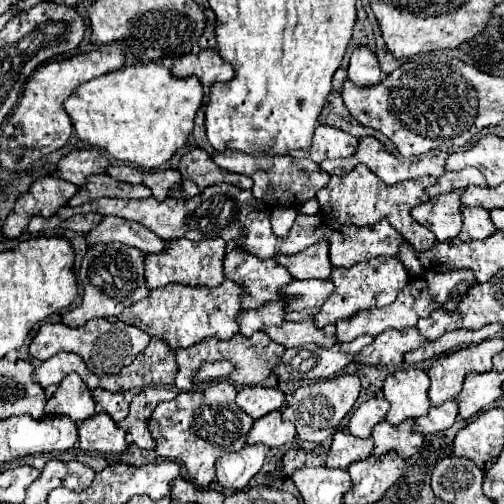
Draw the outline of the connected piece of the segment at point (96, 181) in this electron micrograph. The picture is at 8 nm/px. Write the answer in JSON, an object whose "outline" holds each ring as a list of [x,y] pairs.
{"outline":[[[96,174],[92,176],[92,180],[88,180],[86,186],[82,186],[78,190],[76,196],[72,196],[72,200],[68,202],[70,206],[80,206],[104,196],[116,196],[116,198],[148,198],[150,196],[150,188],[146,186],[134,186],[128,182],[118,182],[108,174]]]}

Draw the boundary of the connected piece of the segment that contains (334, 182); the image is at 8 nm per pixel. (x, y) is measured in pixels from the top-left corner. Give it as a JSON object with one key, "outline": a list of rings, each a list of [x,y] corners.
{"outline":[[[358,164],[354,170],[350,170],[346,176],[330,176],[330,182],[316,194],[322,214],[328,218],[334,218],[334,222],[338,224],[354,224],[358,228],[362,226],[372,226],[384,218],[388,218],[388,222],[418,250],[418,252],[426,252],[428,248],[434,246],[436,236],[424,228],[422,224],[418,224],[412,218],[412,208],[416,208],[418,204],[428,200],[426,194],[427,184],[436,184],[437,179],[431,176],[421,178],[421,180],[406,180],[406,182],[398,182],[398,184],[384,184],[380,178],[376,178],[364,164]]]}

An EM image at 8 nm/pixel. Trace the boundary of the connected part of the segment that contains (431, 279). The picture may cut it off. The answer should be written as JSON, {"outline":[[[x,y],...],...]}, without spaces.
{"outline":[[[426,272],[424,278],[428,280],[432,298],[436,302],[444,302],[444,300],[454,298],[456,296],[454,288],[460,282],[476,283],[473,272],[442,272],[442,274],[440,272]]]}

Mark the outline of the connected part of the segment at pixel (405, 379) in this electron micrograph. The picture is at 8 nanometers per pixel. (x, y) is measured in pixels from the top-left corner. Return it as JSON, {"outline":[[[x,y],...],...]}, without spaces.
{"outline":[[[404,368],[386,376],[382,392],[390,402],[386,420],[400,424],[408,418],[420,418],[428,412],[430,400],[426,396],[430,388],[428,374],[420,368]]]}

